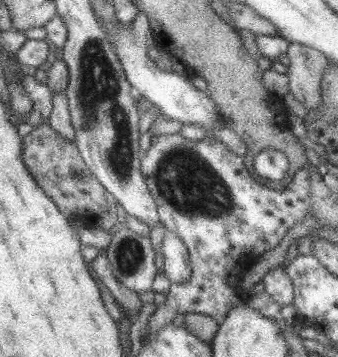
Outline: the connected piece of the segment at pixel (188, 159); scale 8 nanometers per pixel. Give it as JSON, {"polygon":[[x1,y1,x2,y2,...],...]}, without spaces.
{"polygon":[[163,134,149,143,141,159,142,173,148,189,158,205,160,222,168,232,182,238,189,251,192,276,182,284,173,283,167,299,158,305,148,324,156,332,164,324,170,324,177,313,201,313,222,324,230,308,248,304,250,296,241,287,240,280,248,269,267,251,274,249,288,230,310,213,310,183,307,170,301,170,292,187,280,190,256,182,246,169,244,156,235,155,224,142,216,137,205,137,202,141,190,141,182,134]]}

